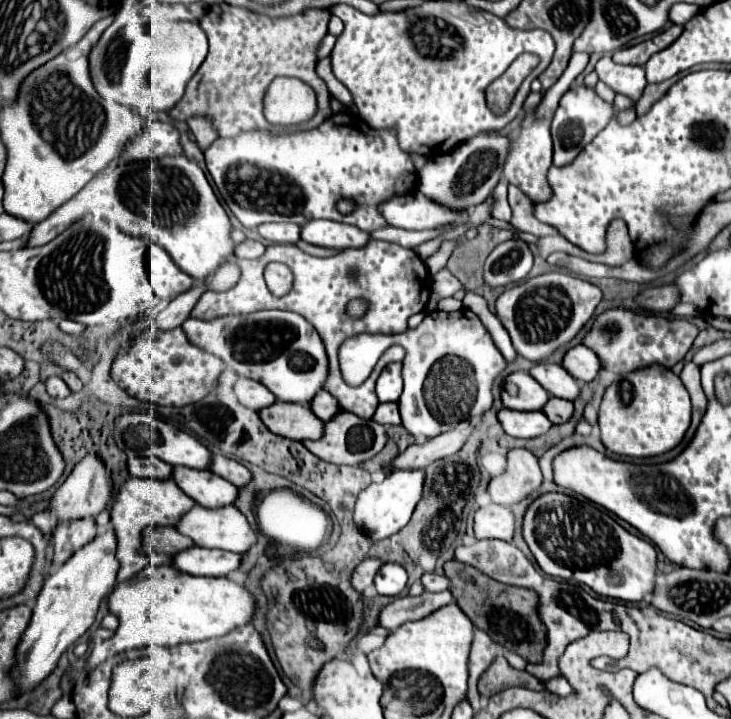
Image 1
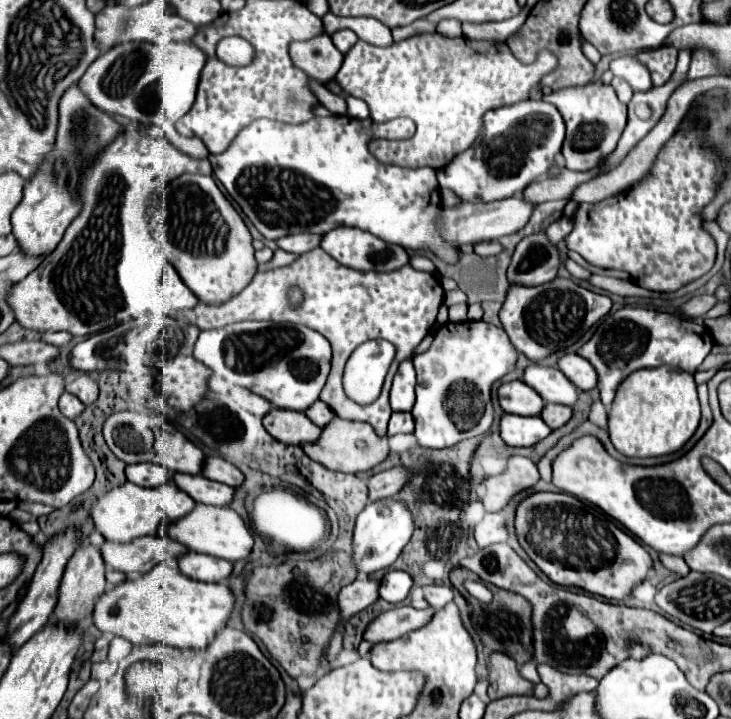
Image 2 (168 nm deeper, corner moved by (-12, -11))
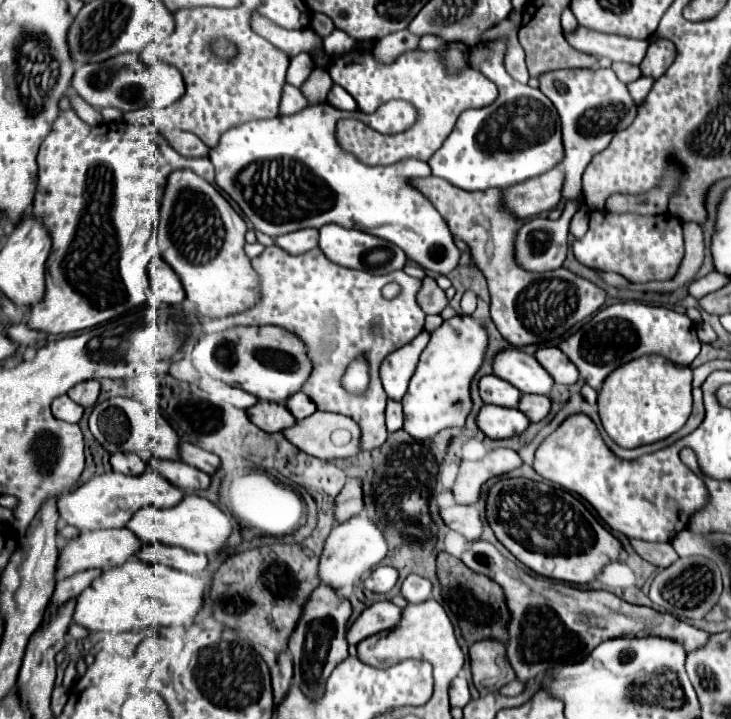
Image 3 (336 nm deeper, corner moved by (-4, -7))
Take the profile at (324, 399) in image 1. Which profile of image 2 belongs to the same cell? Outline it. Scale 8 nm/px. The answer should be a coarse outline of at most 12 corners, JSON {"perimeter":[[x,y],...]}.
{"perimeter":[[316,401],[306,409],[310,421],[326,427],[336,415],[324,403]]}

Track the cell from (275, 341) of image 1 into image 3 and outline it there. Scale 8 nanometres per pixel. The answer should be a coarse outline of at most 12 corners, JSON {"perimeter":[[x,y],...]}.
{"perimeter":[[272,325],[204,335],[198,371],[284,405],[312,371]]}

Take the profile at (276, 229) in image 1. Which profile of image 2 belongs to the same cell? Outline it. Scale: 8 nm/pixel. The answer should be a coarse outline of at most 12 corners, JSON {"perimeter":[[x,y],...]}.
{"perimeter":[[286,235],[278,247],[290,253],[306,253],[320,245],[320,235]]}

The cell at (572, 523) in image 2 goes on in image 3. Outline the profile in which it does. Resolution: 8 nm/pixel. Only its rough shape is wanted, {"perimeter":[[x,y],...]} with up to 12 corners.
{"perimeter":[[500,477],[496,539],[534,573],[588,583],[622,545],[576,495]]}

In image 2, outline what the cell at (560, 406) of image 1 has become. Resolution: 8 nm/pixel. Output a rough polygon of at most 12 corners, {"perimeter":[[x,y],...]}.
{"perimeter":[[546,405],[540,417],[550,429],[560,429],[572,417],[566,405]]}

